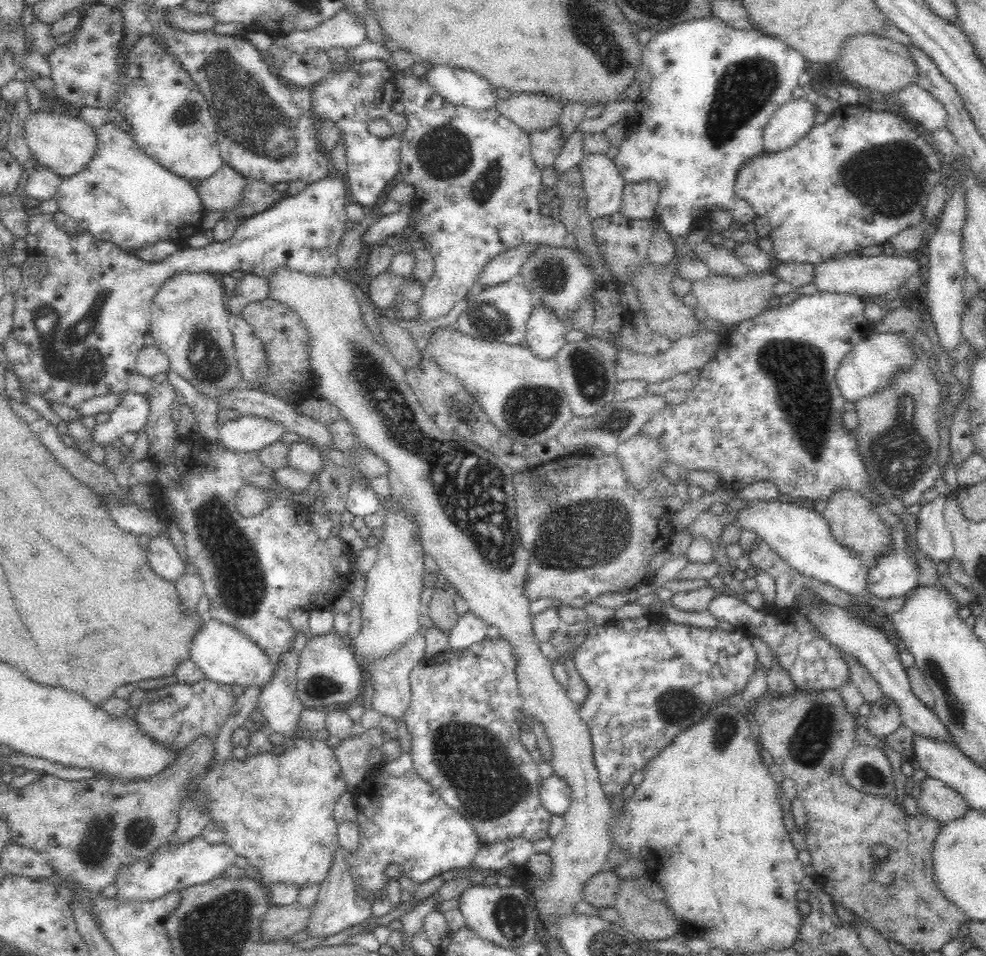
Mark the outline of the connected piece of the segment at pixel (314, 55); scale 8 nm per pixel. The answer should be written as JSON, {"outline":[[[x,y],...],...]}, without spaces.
{"outline":[[[325,51],[292,53],[276,74],[294,86],[310,87],[330,74],[332,64]]]}

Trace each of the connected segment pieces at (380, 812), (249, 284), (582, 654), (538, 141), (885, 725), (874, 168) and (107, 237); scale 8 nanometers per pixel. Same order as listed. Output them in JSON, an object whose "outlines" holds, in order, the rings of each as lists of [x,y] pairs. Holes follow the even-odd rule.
{"outlines":[[[[382,764],[373,767],[365,784],[354,794],[360,846],[356,852],[346,850],[354,888],[368,902],[386,893],[384,888],[391,879],[385,869],[390,863],[400,864],[402,876],[410,878],[417,886],[442,872],[472,865],[483,845],[464,815],[440,799],[440,794],[422,781],[413,767],[396,778],[384,771]]],[[[245,273],[240,281],[236,281],[235,291],[228,298],[228,312],[241,315],[248,304],[269,298],[268,279]]],[[[649,614],[635,619],[614,619],[586,631],[586,640],[574,652],[576,670],[590,691],[580,707],[580,717],[588,727],[595,767],[608,800],[622,797],[631,777],[643,770],[678,733],[702,722],[718,702],[744,692],[758,663],[754,642],[736,629],[724,631],[718,627],[675,624]],[[678,694],[688,694],[690,700],[682,700]]],[[[556,122],[552,128],[546,128],[546,130],[534,130],[529,135],[531,155],[536,166],[540,169],[552,167],[565,143],[559,123]]],[[[886,695],[871,704],[871,712],[866,718],[867,730],[875,737],[886,736],[903,726],[899,708]]],[[[842,105],[832,112],[829,119],[824,124],[815,124],[810,128],[807,136],[800,140],[796,145],[792,145],[786,150],[778,152],[762,151],[752,158],[752,162],[746,162],[740,166],[736,174],[736,196],[748,202],[754,213],[758,217],[764,217],[768,220],[771,232],[769,235],[773,243],[773,249],[770,256],[775,262],[788,263],[810,263],[817,265],[825,260],[839,256],[840,253],[848,253],[851,250],[864,249],[873,245],[882,245],[890,241],[893,237],[901,234],[904,230],[925,224],[924,208],[927,205],[928,195],[935,186],[944,178],[944,168],[942,167],[942,158],[935,149],[935,145],[925,137],[914,126],[902,117],[892,112],[882,112],[876,108],[864,108],[864,106]]],[[[114,121],[96,128],[98,150],[85,170],[63,178],[54,200],[62,212],[78,224],[80,232],[92,234],[94,239],[112,242],[116,247],[132,252],[161,241],[174,241],[184,245],[187,239],[200,231],[205,209],[198,190],[191,181],[172,174],[153,160],[137,145],[129,132],[120,129]]]]}

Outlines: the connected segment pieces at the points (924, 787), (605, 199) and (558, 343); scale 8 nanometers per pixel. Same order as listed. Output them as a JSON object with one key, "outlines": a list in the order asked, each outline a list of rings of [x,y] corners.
{"outlines":[[[[926,778],[921,782],[920,789],[920,797],[917,799],[919,813],[935,818],[944,825],[963,817],[970,809],[962,795],[936,778]]],[[[584,154],[583,160],[579,164],[579,170],[583,175],[583,188],[587,199],[586,215],[594,221],[614,213],[619,213],[623,191],[627,182],[620,175],[614,160],[604,154]]],[[[540,301],[527,320],[527,332],[524,344],[540,359],[549,359],[566,344],[565,334],[568,328]]]]}

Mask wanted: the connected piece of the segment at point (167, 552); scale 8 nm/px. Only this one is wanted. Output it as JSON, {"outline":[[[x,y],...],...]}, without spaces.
{"outline":[[[166,534],[150,539],[145,551],[149,567],[160,578],[175,582],[186,573],[182,558]]]}

